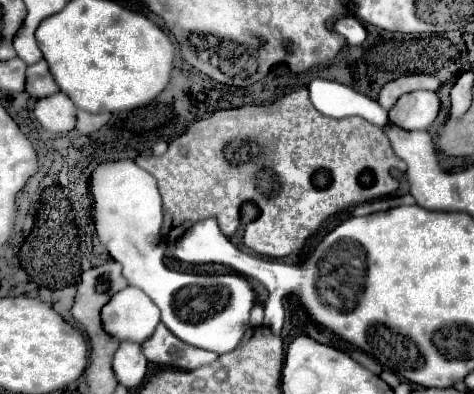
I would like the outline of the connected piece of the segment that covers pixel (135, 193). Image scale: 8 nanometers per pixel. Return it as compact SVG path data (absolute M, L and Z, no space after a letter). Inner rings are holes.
M115 160L115 162L101 162L91 176L91 192L95 198L95 228L99 240L107 246L109 254L123 264L123 276L129 280L131 286L145 290L145 294L159 306L161 322L183 342L211 350L217 354L231 352L239 340L243 338L249 326L249 310L255 300L255 292L251 284L239 274L223 274L223 276L209 276L209 274L183 274L169 270L165 266L165 248L167 242L161 238L163 226L163 208L161 208L161 194L157 188L155 178L139 168L133 160Z

